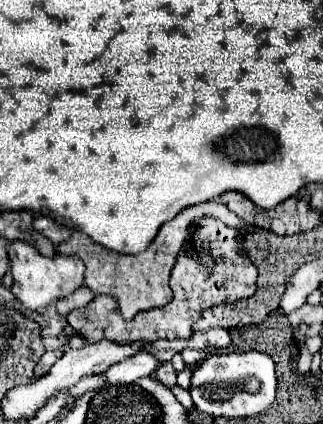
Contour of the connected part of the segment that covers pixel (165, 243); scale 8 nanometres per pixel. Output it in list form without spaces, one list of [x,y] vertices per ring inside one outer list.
[[[208,201],[208,203],[200,203],[200,205],[194,205],[194,207],[188,207],[188,209],[180,211],[172,221],[168,221],[160,227],[160,233],[156,235],[156,239],[150,243],[150,247],[146,251],[132,257],[132,255],[118,255],[114,251],[108,251],[106,247],[94,243],[88,235],[84,235],[80,231],[74,231],[74,229],[68,229],[68,227],[62,227],[56,221],[52,221],[44,215],[36,217],[32,225],[40,235],[48,237],[56,245],[56,251],[60,255],[78,255],[86,263],[84,285],[88,289],[92,289],[96,295],[100,295],[100,293],[112,295],[120,305],[122,317],[128,321],[140,311],[148,311],[148,309],[154,309],[154,307],[164,307],[166,303],[172,301],[172,289],[168,285],[168,279],[170,279],[170,271],[176,263],[176,257],[182,249],[182,243],[186,239],[186,227],[188,227],[190,221],[200,219],[204,215],[218,217],[226,225],[236,227],[236,229],[252,227],[250,223],[244,223],[240,217],[236,217],[232,211],[228,211],[220,201]]]

